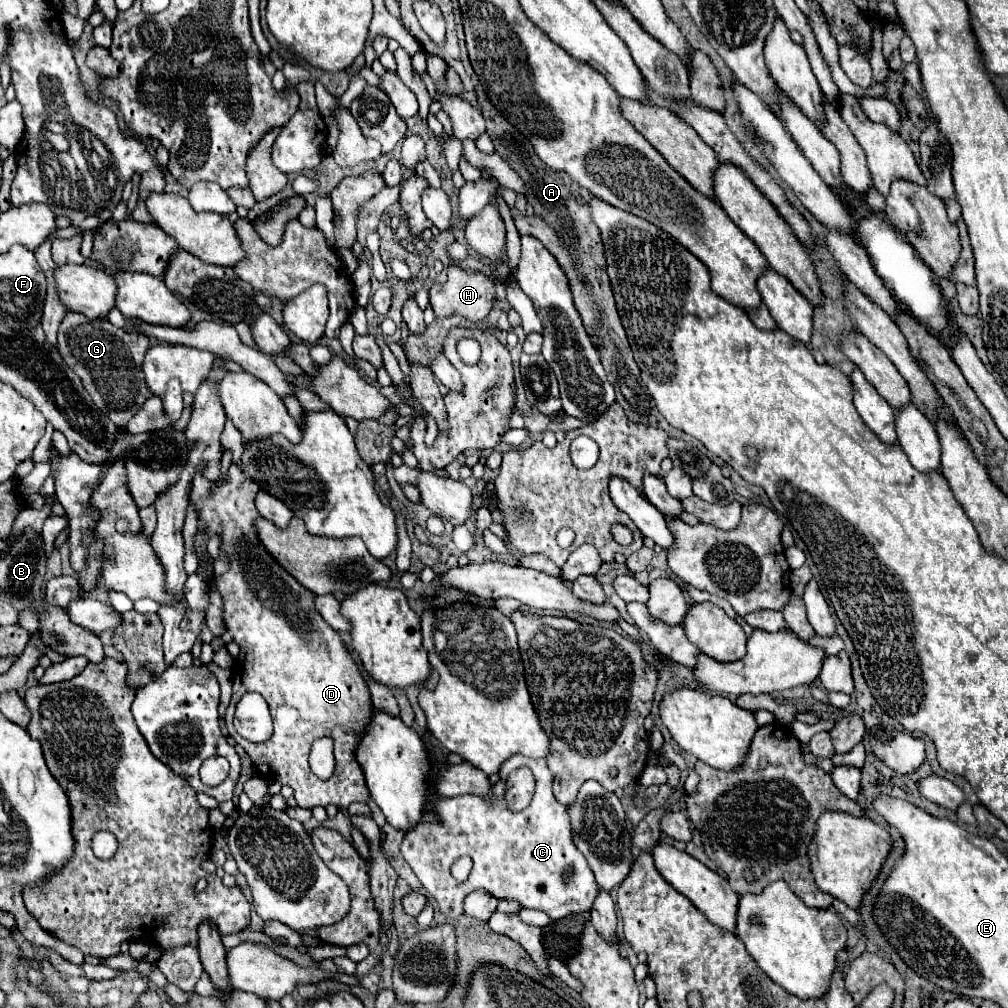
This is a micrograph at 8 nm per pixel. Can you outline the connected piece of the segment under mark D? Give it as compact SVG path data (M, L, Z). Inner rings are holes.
M233 464L229 468L229 478L221 482L213 494L209 494L211 486L211 480L197 474L191 500L195 502L201 522L209 526L207 536L199 530L195 538L199 562L207 554L207 538L215 532L221 532L223 550L229 554L231 562L229 572L215 579L225 602L225 626L240 648L235 659L237 663L234 663L233 696L225 714L229 734L251 756L259 776L293 788L293 796L301 808L327 804L347 808L351 802L367 802L369 790L363 770L355 760L355 750L373 716L373 702L365 678L339 632L327 626L319 616L313 592L307 592L291 574L279 568L279 564L263 552L259 540L255 540L251 522L259 516L255 508L259 484ZM305 620L313 620L313 626ZM251 690L267 700L275 724L273 738L261 744L247 742L233 726L235 704ZM323 736L329 736L335 744L335 770L327 782L319 780L309 768L311 742Z

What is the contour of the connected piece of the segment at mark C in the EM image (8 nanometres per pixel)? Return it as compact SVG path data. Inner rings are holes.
M513 756L501 766L501 780L493 786L493 806L471 794L457 798L437 796L433 806L441 820L433 824L423 822L405 834L401 856L409 862L423 888L437 900L445 916L459 918L463 914L463 898L475 890L485 890L493 898L517 900L523 908L543 910L553 920L591 910L601 888L585 856L573 844L567 806L555 800L551 784L553 774L545 758ZM521 766L531 768L537 788L531 804L521 812L513 812L505 802L505 782L507 776ZM461 856L471 856L473 860L471 874L465 882L457 882L451 876L451 866ZM567 866L573 866L575 874L569 882L563 882L561 872Z

